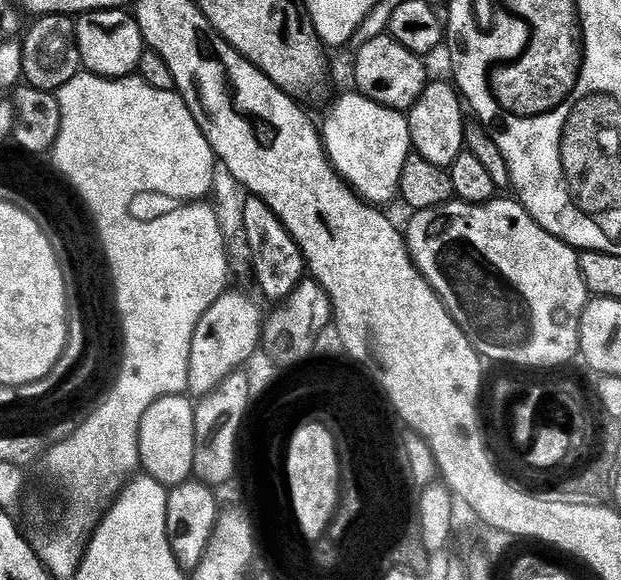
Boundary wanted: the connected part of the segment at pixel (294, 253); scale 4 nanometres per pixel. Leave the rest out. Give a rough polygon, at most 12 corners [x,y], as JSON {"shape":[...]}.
{"shape":[[261,198],[245,202],[259,288],[284,300],[304,279],[295,239]]}

